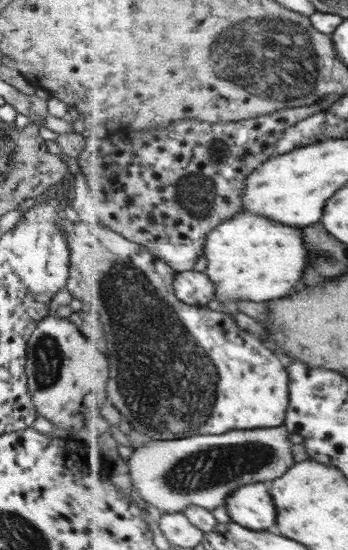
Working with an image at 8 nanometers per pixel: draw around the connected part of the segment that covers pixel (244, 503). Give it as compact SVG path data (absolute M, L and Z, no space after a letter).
M253 483L235 490L225 506L231 520L249 530L269 531L277 526L278 508L269 483Z

